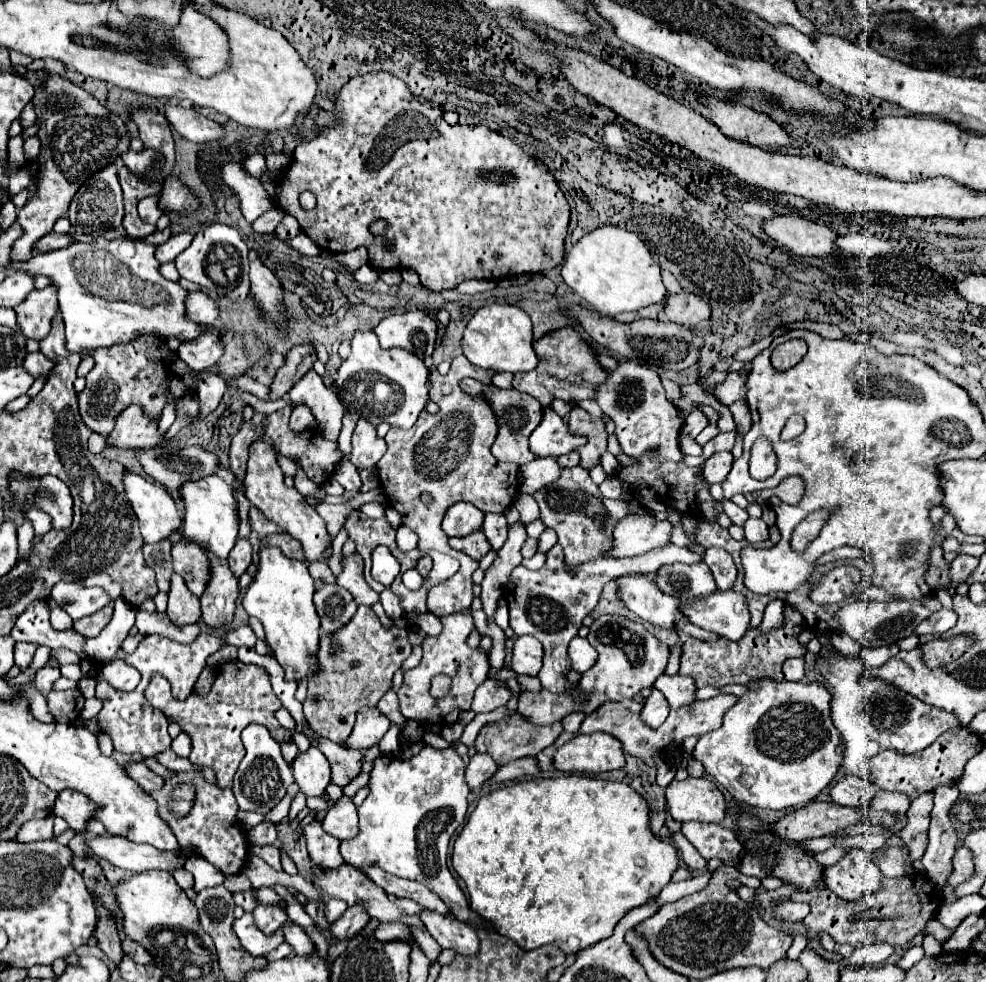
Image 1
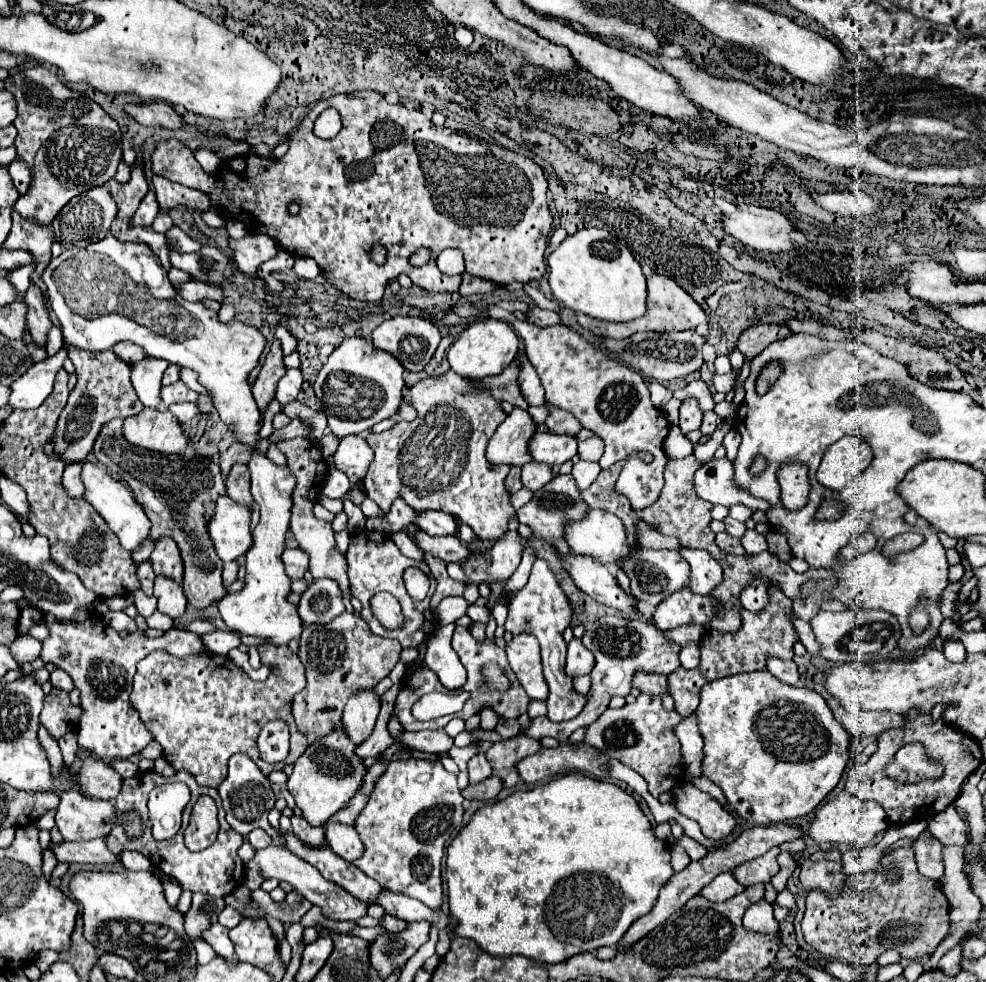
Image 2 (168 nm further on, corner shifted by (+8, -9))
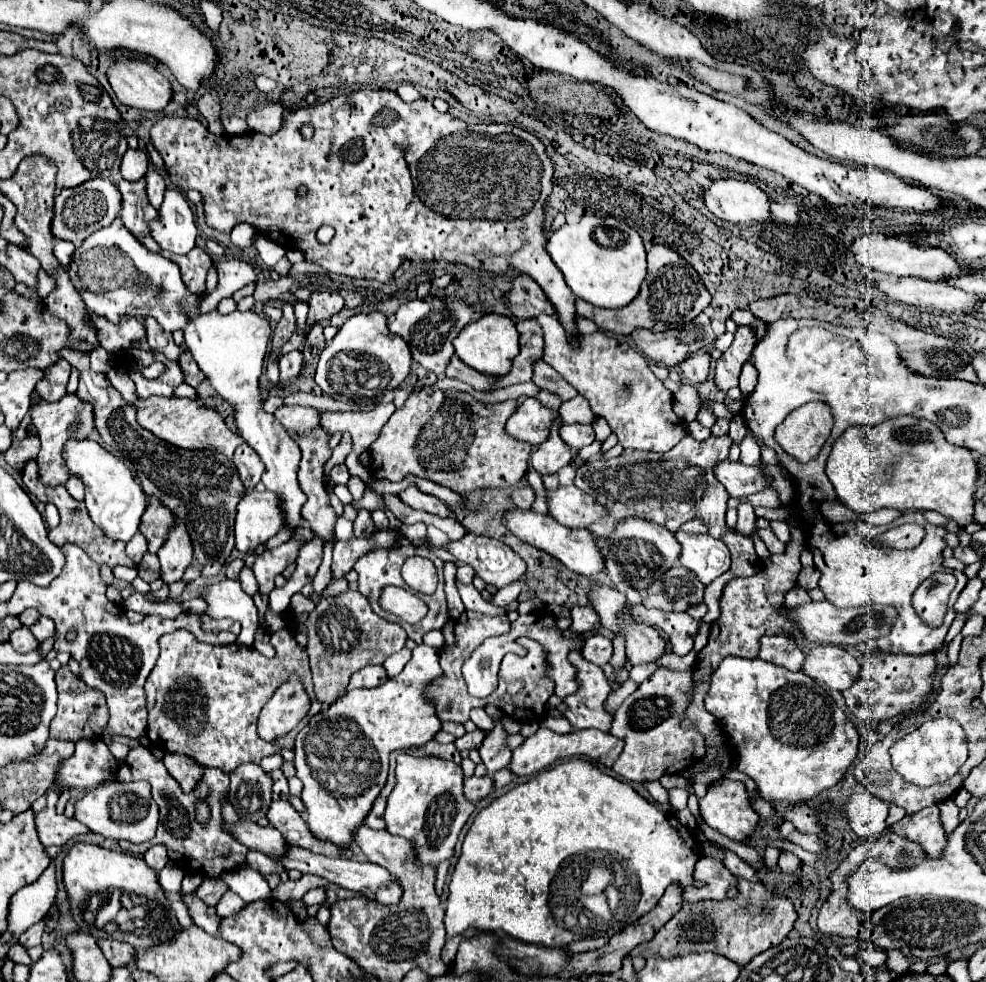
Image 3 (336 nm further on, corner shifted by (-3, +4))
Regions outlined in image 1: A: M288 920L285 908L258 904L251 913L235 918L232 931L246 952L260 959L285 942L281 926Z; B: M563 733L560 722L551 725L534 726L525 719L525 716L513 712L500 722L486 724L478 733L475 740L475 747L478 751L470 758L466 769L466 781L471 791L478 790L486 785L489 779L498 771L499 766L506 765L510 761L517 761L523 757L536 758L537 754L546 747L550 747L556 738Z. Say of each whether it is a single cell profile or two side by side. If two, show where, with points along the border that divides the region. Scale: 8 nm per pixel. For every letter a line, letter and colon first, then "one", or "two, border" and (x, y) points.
A: two, border (251, 913), (253, 923), (266, 935), (280, 930)
B: two, border (477, 753), (487, 753), (499, 765)

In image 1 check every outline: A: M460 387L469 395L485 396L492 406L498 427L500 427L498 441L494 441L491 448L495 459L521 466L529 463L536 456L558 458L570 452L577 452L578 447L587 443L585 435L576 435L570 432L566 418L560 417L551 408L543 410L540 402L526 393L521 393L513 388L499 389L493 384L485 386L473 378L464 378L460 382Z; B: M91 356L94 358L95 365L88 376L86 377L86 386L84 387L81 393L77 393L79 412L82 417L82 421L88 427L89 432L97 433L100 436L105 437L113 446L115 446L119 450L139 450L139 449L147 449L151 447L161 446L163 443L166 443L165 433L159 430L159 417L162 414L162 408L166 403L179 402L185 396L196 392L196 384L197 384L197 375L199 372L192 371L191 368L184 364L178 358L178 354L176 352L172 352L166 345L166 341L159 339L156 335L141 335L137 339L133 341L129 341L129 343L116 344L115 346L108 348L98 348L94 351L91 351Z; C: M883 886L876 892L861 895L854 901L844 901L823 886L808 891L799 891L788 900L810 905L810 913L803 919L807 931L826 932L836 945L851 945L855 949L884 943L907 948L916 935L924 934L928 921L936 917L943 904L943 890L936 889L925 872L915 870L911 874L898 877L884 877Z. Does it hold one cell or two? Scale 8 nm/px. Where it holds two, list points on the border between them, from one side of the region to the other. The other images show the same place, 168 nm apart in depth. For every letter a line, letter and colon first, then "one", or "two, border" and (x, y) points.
A: two, border (543, 410), (538, 424), (531, 431), (528, 438), (529, 449), (537, 455)
B: two, border (158, 418), (147, 414), (138, 403), (130, 404), (115, 419), (113, 428), (106, 438)
C: one

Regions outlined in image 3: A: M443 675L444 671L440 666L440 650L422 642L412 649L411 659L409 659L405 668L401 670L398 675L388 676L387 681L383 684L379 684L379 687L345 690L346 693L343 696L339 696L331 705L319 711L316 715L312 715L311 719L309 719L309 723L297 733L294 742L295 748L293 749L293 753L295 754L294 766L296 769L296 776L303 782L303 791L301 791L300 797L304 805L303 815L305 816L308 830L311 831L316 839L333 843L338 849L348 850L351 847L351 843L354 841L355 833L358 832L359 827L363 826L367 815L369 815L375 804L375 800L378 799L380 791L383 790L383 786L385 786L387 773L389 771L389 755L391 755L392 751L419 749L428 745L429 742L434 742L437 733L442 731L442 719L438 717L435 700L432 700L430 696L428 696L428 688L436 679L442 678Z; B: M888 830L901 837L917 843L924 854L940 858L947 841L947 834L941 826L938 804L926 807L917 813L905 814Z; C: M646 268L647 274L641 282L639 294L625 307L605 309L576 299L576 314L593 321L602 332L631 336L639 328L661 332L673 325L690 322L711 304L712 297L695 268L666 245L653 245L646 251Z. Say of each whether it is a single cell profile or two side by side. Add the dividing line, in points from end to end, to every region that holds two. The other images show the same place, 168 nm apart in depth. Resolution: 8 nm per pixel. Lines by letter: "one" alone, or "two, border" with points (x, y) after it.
A: one
B: one
C: one

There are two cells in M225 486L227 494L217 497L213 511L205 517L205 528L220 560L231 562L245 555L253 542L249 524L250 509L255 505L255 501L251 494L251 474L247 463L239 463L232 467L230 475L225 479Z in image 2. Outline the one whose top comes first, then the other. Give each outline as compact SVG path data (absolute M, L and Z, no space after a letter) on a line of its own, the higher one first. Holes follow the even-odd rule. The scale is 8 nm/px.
M247 463L234 465L230 475L225 479L227 495L237 504L244 507L253 507L255 501L251 494L251 474Z
M223 494L217 497L213 511L205 517L209 539L223 562L236 560L252 546L250 509L251 507L241 506Z

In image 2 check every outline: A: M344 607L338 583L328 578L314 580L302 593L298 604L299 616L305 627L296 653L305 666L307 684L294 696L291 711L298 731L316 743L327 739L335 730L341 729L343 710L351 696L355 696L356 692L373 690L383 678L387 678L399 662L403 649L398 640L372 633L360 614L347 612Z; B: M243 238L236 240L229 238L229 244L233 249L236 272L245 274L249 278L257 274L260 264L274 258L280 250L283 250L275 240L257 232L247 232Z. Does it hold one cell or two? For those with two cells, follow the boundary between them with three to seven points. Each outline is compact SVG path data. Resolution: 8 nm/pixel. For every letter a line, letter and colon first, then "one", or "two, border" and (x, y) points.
A: two, border (344, 612), (327, 623), (305, 625)
B: one

